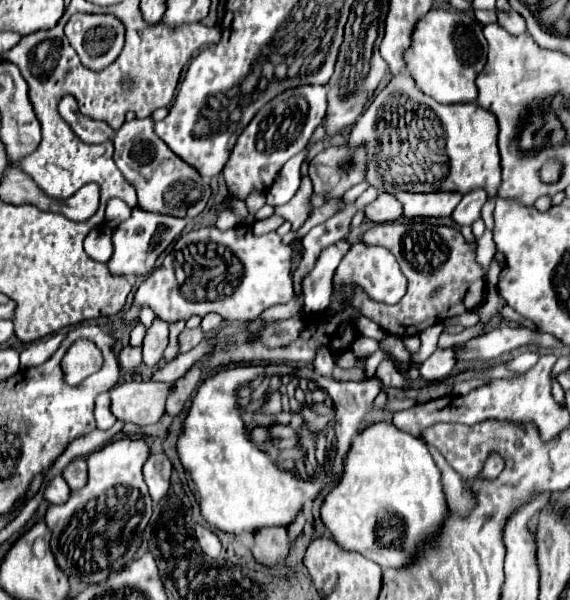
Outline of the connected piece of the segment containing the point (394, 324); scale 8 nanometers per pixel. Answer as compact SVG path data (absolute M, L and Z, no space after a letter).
M383 223L383 225L375 225L371 227L365 235L363 241L367 245L383 245L387 247L399 267L403 269L403 275L409 281L409 289L405 293L405 297L397 303L397 305L383 305L383 303L375 303L371 299L367 299L361 291L357 291L357 297L353 299L353 305L371 321L375 321L377 325L381 325L385 331L389 331L391 335L397 337L409 337L409 335L417 335L421 331L425 331L427 327L445 321L447 317L453 315L461 315L463 311L471 311L475 309L481 301L483 301L483 293L485 293L485 277L483 277L483 269L477 265L475 261L475 245L465 243L463 235L459 233L459 229L453 227L443 227L443 225L429 225L429 223Z

